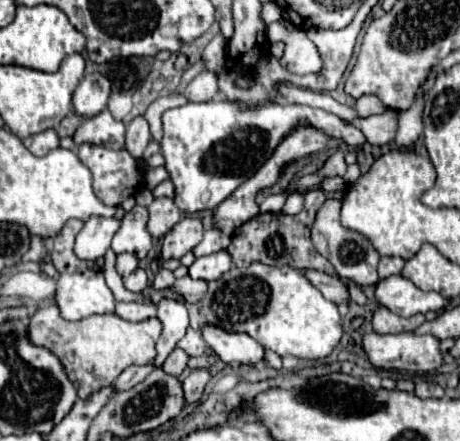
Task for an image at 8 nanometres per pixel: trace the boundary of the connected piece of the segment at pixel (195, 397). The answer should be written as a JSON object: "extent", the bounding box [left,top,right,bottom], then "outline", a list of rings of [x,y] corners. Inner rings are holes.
{"extent":[183,369,211,405],"outline":[[[197,369],[197,371],[189,373],[189,377],[183,381],[183,395],[185,395],[187,405],[197,403],[201,399],[209,379],[211,379],[211,375],[207,369]]]}

